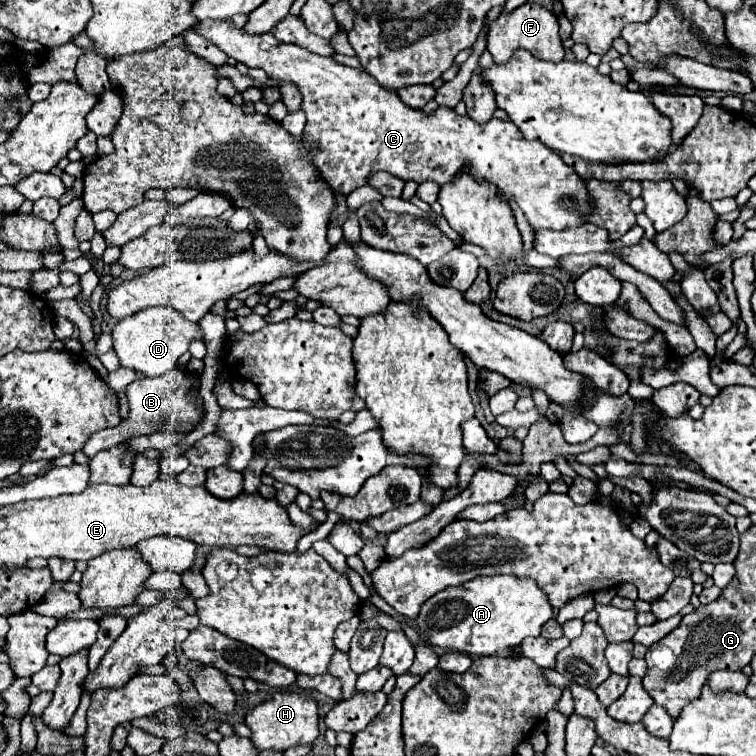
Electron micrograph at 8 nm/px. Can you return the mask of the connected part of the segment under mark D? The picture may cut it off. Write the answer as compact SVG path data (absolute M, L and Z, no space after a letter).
M173 306L145 308L145 310L137 312L137 314L131 314L129 318L123 318L121 322L117 322L117 324L113 326L111 336L113 336L113 350L115 350L115 354L117 354L119 362L121 362L121 366L133 368L133 370L137 370L137 372L141 372L141 374L145 374L145 376L149 376L149 378L151 378L151 376L165 374L167 370L175 368L175 364L177 364L179 358L189 350L189 344L191 344L195 338L199 338L199 340L205 342L201 326L199 326L197 322L189 322L189 320L187 320L179 310L175 310Z

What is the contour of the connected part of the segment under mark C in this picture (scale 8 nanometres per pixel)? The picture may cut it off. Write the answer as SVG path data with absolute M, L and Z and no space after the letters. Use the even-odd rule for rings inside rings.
M211 20L211 22L197 22L193 26L197 34L213 42L219 50L223 50L229 58L235 58L237 62L243 62L249 68L263 68L269 78L275 78L279 82L293 82L299 86L303 94L301 108L307 114L307 126L305 126L305 140L309 144L319 144L319 150L313 152L315 164L319 172L323 174L325 182L345 196L349 196L355 188L361 188L367 184L369 176L375 172L389 172L401 180L415 180L415 182L427 182L433 180L437 184L451 182L455 174L463 166L471 166L473 178L489 180L493 182L505 200L513 198L517 206L523 210L525 218L529 220L531 228L551 228L551 230L563 230L567 226L583 224L589 214L589 194L581 182L581 178L567 166L559 154L543 146L541 142L529 142L519 134L519 128L511 120L497 120L479 126L477 122L471 122L467 116L457 116L451 108L437 108L435 114L425 116L421 110L407 110L403 102L399 102L399 96L375 82L373 76L369 76L363 70L349 68L343 64L337 64L333 58L319 58L317 54L311 54L295 44L279 42L271 32L267 34L247 34L243 28L237 28L233 20ZM563 196L573 198L577 202L575 210L565 210L561 206Z

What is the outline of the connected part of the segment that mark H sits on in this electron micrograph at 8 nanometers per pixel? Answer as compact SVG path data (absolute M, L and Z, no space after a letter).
M275 692L269 700L257 704L245 718L245 724L253 732L253 744L257 750L287 750L299 744L313 744L319 736L317 728L317 700L305 694Z

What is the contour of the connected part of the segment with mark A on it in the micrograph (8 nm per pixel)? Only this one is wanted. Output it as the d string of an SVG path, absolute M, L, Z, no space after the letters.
M513 574L477 576L461 586L449 586L429 598L417 616L419 630L429 636L431 646L459 650L475 656L507 652L527 636L539 636L545 622L553 616L547 594L533 578Z

